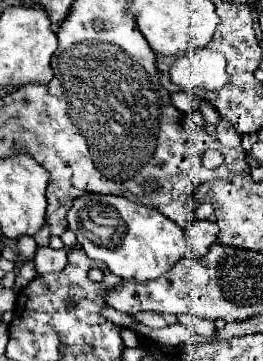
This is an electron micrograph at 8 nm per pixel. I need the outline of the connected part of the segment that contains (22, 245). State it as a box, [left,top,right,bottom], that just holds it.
[16,236,36,262]

